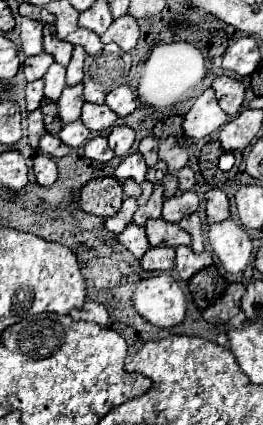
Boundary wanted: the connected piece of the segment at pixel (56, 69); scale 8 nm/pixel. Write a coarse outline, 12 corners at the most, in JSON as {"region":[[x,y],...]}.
{"region":[[53,62],[43,76],[45,96],[59,100],[65,88],[65,68]]}

